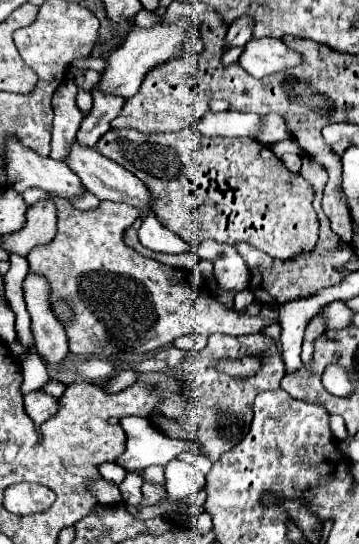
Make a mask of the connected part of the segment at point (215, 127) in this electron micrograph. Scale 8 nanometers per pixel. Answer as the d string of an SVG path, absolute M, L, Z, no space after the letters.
M207 113L199 123L199 133L205 137L249 137L255 139L261 131L263 117L255 113Z

